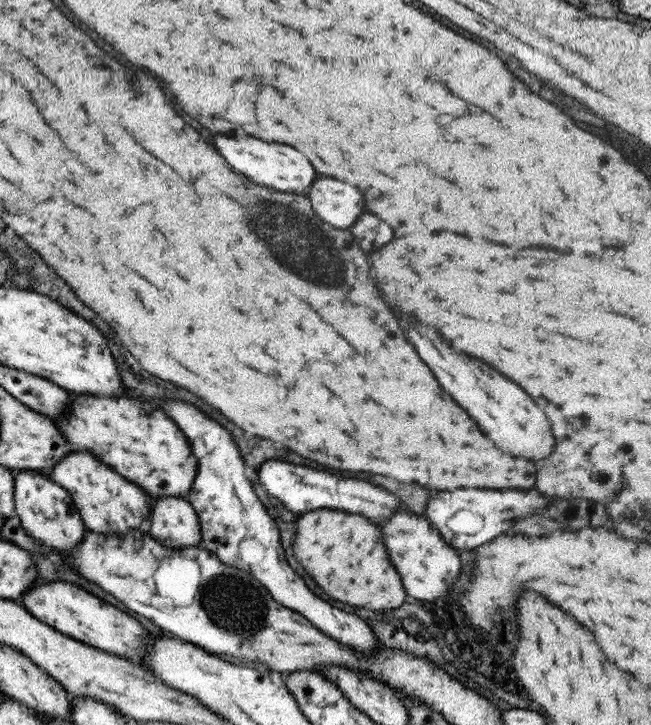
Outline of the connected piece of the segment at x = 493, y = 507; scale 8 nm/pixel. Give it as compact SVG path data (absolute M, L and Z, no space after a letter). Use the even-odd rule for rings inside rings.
M534 487L521 492L517 490L453 490L453 492L437 492L435 496L427 498L425 514L422 516L437 530L437 533L445 540L445 544L451 544L453 548L463 548L465 544L469 548L475 548L475 546L481 546L483 542L489 542L499 532L507 530L515 518L531 514L535 508L545 509L549 501L551 501L549 497L539 494Z

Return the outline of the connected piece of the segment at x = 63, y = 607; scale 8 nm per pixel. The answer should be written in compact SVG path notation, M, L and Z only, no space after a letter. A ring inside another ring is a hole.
M39 581L31 585L19 600L20 605L39 622L54 628L73 640L83 642L100 651L111 653L141 664L145 643L151 633L115 602L99 599L74 583L66 581Z

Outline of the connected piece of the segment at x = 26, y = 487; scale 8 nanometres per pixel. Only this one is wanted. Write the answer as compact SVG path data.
M23 470L14 477L13 504L14 515L25 534L53 554L71 554L89 531L83 525L68 492L38 471Z

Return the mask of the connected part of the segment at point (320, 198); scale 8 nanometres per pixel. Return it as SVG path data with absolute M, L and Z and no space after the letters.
M317 178L305 194L313 212L323 222L336 229L347 229L363 212L361 194L335 178Z

